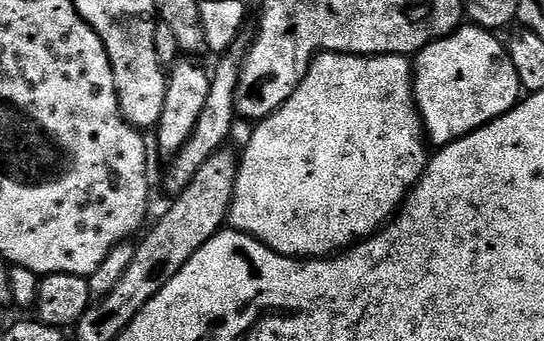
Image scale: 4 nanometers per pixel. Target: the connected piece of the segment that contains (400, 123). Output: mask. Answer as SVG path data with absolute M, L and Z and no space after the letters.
M319 53L310 64L310 71L300 81L296 93L284 101L279 111L261 120L246 143L246 152L241 152L236 177L236 189L230 202L228 223L235 231L242 231L247 237L260 241L275 255L287 255L295 261L326 261L361 244L383 230L397 216L399 207L405 204L414 186L421 183L428 171L427 140L424 138L422 119L414 103L414 72L412 63L405 55L340 55Z

